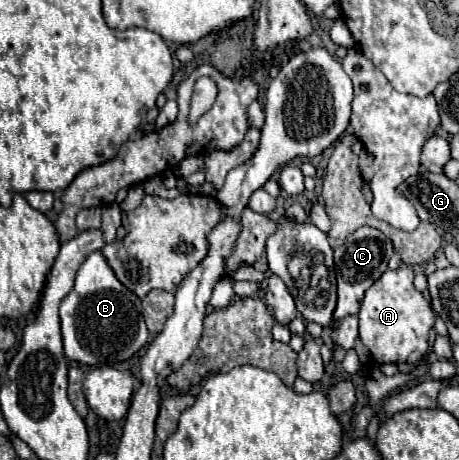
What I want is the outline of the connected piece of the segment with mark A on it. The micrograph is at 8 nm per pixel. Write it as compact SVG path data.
M401 264L397 270L383 272L381 278L365 292L359 310L359 338L369 348L377 364L415 364L429 352L429 332L433 322L435 314L429 300L413 286L413 268Z

